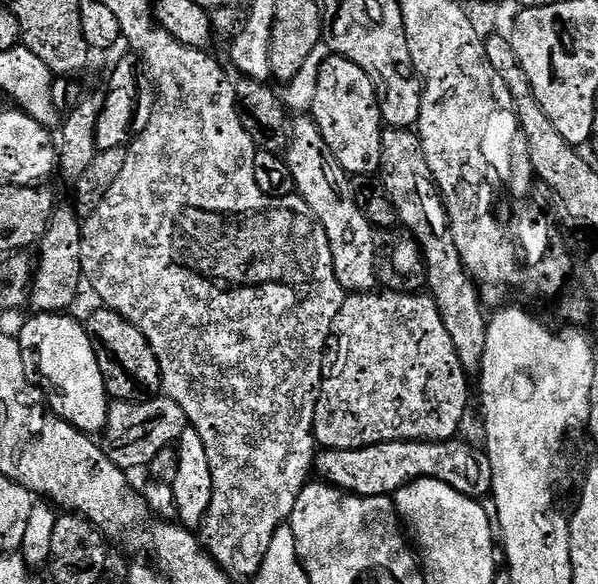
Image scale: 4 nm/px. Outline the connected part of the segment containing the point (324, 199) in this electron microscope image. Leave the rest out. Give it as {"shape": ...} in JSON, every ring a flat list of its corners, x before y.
{"shape":[[298,115,293,118,290,140,284,150,284,156,292,171,297,196,301,197,304,203,308,203,315,219,321,223,328,235,328,247,332,247,332,267,336,271,336,279,340,283,340,287,345,289,347,294,371,292,380,281,380,262,378,263,378,257,374,254,376,230,373,225,368,223,368,219,364,219,360,207,356,207,350,177,340,167,340,163,336,163,332,151,328,151,328,143,324,143,324,135,320,135,313,116]]}

